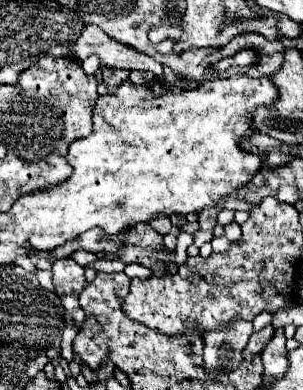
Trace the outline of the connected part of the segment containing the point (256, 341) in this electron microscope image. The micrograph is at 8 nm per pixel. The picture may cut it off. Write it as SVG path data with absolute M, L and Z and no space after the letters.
M267 325L265 329L261 329L261 331L253 333L253 335L251 335L251 339L249 339L249 343L247 343L247 347L243 349L243 357L245 357L245 359L249 359L249 357L259 355L259 353L265 349L265 345L271 341L273 331L275 331L275 329L273 329L271 325Z

